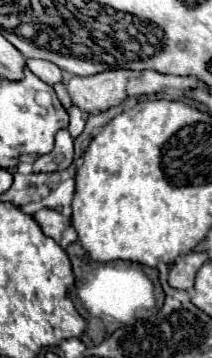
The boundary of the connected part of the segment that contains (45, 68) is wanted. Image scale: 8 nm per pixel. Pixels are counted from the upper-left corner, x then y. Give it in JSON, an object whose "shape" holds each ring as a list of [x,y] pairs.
{"shape":[[[27,59],[27,67],[41,79],[45,81],[47,85],[55,85],[61,79],[61,69],[49,61],[43,61],[43,59]]]}

